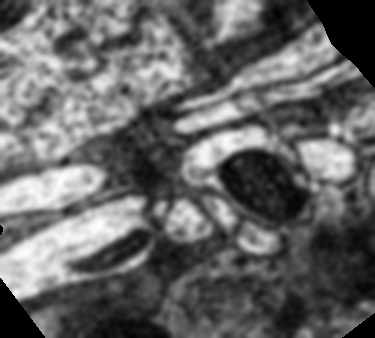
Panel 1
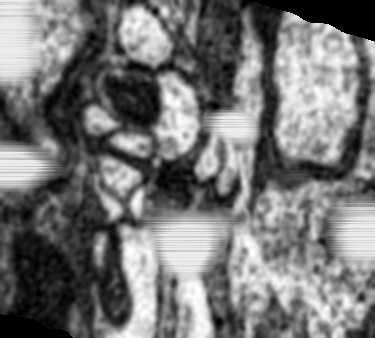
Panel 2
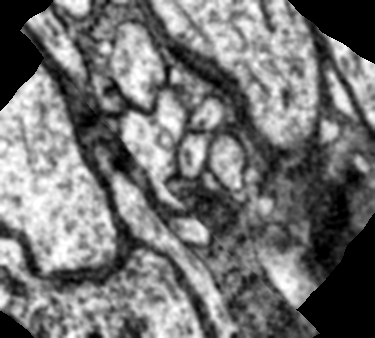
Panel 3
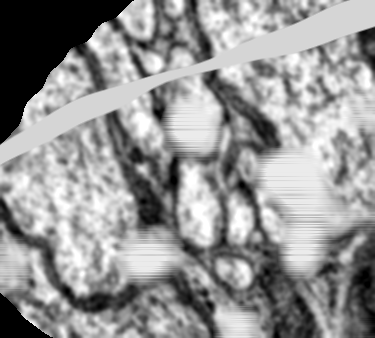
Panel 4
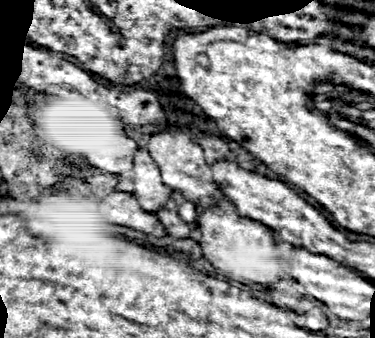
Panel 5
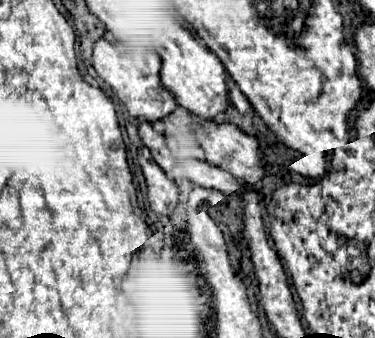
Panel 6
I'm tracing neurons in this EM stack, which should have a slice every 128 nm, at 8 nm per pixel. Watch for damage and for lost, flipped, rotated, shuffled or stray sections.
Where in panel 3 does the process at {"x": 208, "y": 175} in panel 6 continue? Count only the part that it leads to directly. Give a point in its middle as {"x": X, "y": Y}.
{"x": 193, "y": 151}

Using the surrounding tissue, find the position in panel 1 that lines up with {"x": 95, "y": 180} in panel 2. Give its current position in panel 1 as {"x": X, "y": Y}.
{"x": 184, "y": 243}

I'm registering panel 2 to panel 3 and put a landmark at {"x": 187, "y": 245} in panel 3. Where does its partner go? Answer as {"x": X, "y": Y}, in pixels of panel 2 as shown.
{"x": 214, "y": 200}

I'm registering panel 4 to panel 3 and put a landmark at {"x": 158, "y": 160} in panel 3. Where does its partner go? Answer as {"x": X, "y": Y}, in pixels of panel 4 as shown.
{"x": 213, "y": 199}

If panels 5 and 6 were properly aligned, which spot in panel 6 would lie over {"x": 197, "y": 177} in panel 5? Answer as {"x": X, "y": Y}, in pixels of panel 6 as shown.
{"x": 193, "y": 116}

